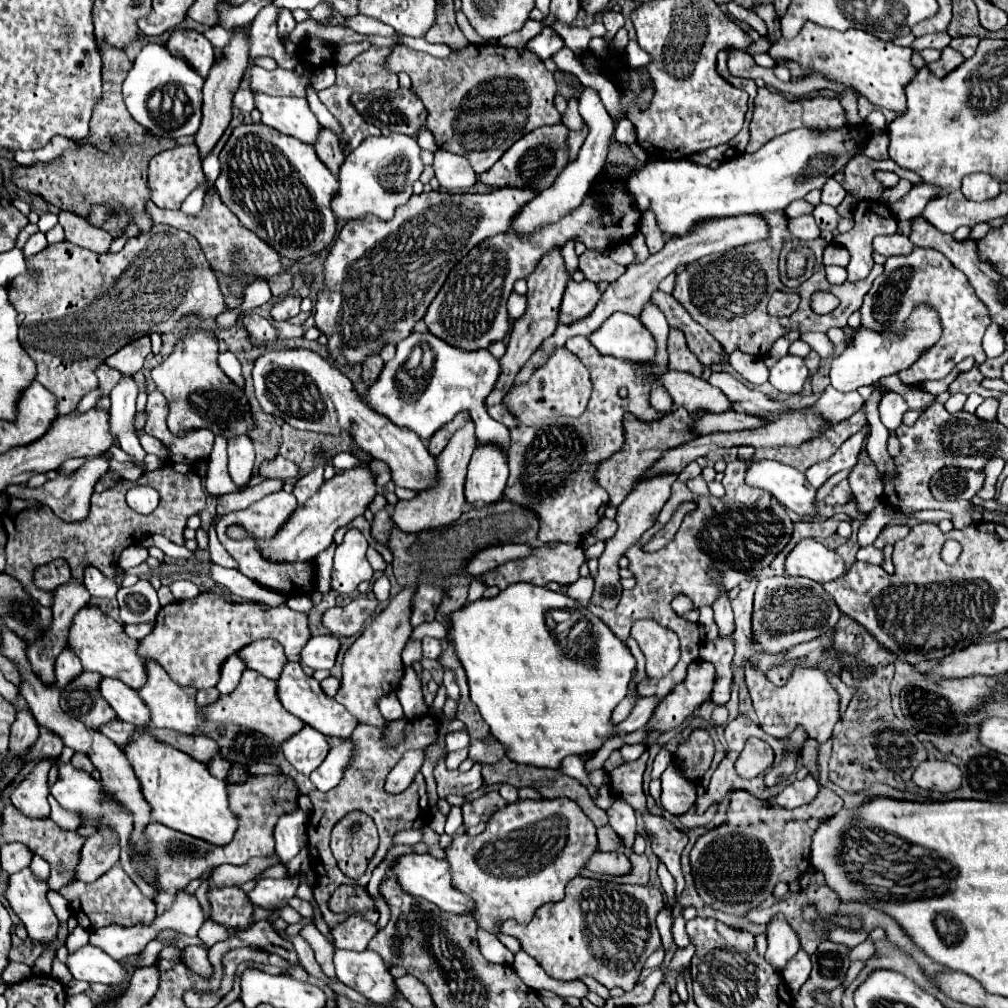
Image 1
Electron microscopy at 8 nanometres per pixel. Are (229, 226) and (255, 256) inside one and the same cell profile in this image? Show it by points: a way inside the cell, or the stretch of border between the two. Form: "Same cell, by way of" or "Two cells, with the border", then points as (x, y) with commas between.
Same cell, by way of (242, 241)

